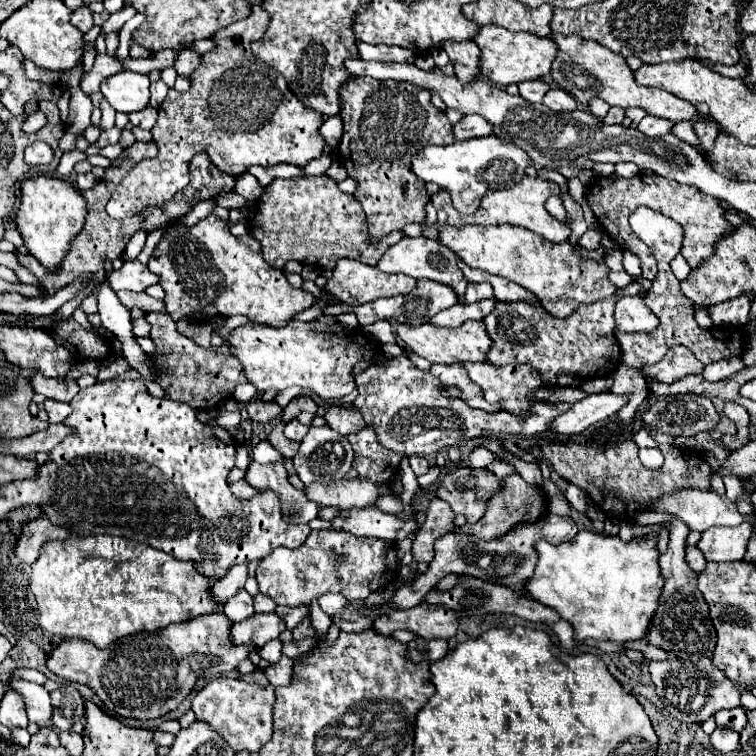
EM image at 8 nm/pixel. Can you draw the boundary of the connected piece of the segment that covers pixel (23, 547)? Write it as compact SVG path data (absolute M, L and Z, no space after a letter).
M40 512L40 516L36 520L30 520L22 526L22 532L14 544L14 556L26 564L32 564L32 562L36 562L38 552L44 542L56 540L56 538L66 538L66 536L68 536L66 528L58 528L58 526L50 524L50 520L46 520L46 514Z

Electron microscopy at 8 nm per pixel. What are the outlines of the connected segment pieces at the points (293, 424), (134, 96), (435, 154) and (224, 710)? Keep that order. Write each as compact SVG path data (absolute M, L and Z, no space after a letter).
M290 420L290 422L286 424L286 428L284 428L284 436L290 438L290 440L302 440L308 430L310 430L310 426L300 424L298 420Z
M118 72L102 82L102 94L116 112L142 110L150 102L150 80L138 72Z
M484 136L448 146L426 146L412 158L412 172L424 182L436 182L440 188L446 188L452 194L454 206L462 214L474 214L488 190L502 190L520 182L530 164L530 156L516 144L498 140L496 136Z
M216 678L194 696L192 710L196 714L196 720L204 720L214 726L234 748L234 752L256 752L272 738L272 704L274 686L262 688L258 684L246 684L244 680Z

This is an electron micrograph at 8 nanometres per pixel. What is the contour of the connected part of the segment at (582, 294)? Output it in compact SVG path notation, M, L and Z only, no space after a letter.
M438 224L438 240L456 252L456 256L470 268L480 268L496 276L504 276L514 280L516 284L532 290L546 312L556 318L566 318L576 312L581 304L594 303L608 298L616 292L616 286L608 282L606 274L610 268L590 258L582 258L576 252L576 246L566 242L552 244L542 240L542 236L534 232L526 232L524 228L510 224L494 224L494 226L462 226L454 228Z

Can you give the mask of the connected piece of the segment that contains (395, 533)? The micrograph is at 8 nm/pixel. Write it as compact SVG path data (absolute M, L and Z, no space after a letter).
M378 506L352 508L346 512L340 512L336 518L332 518L332 524L336 530L344 530L360 538L372 536L386 542L396 542L418 534L416 518L402 520L396 514L382 512Z

